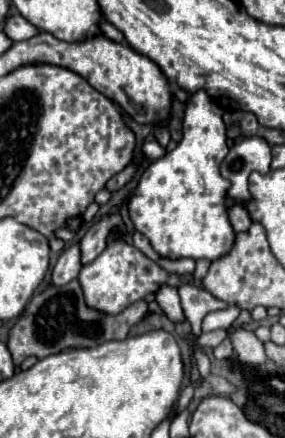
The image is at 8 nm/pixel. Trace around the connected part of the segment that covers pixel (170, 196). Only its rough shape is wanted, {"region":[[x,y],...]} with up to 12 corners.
{"region":[[192,94],[142,172],[134,228],[162,258],[230,254],[222,114]]}

